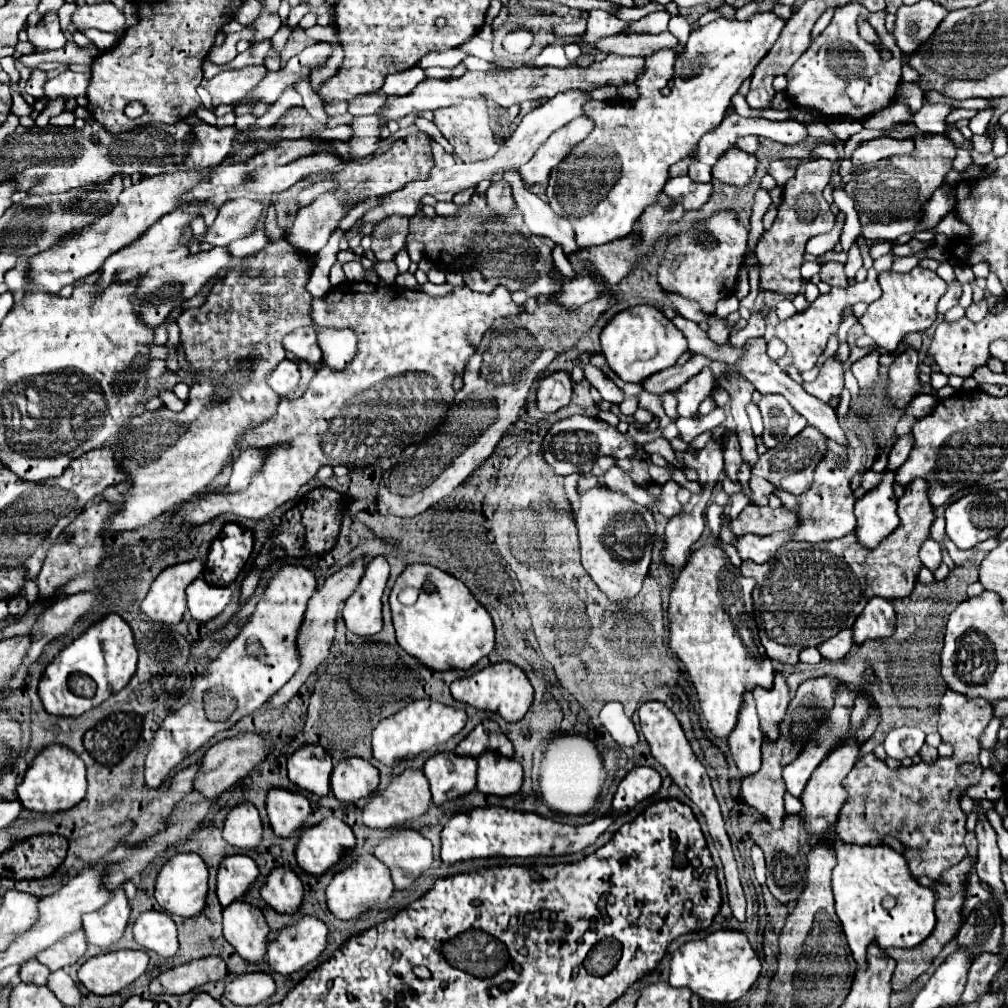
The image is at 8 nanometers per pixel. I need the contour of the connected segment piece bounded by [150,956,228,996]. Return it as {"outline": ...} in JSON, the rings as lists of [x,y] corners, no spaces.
{"outline":[[[210,956],[204,960],[192,960],[188,964],[176,966],[150,982],[152,994],[170,994],[182,996],[202,984],[218,982],[226,978],[226,964],[218,956]]]}

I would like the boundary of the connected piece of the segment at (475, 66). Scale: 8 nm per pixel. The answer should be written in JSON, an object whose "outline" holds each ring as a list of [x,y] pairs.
{"outline":[[[468,56],[463,60],[467,70],[470,71],[492,71],[496,69],[496,66],[493,63],[486,62],[482,59],[479,59],[475,56]]]}

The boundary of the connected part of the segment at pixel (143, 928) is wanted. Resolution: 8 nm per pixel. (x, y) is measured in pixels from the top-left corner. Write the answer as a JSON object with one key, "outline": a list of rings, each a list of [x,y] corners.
{"outline":[[[144,912],[134,922],[134,940],[144,950],[152,950],[164,958],[170,958],[178,952],[176,924],[164,912]]]}

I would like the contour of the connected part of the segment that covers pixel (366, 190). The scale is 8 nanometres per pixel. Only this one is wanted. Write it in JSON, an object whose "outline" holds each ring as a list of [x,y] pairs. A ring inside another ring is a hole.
{"outline":[[[414,132],[406,138],[394,140],[394,146],[390,150],[386,150],[380,156],[374,156],[370,162],[348,162],[346,166],[340,168],[338,174],[334,174],[332,178],[326,178],[322,182],[316,182],[314,186],[306,188],[304,192],[300,192],[300,196],[296,198],[296,202],[300,206],[310,204],[318,194],[328,192],[332,188],[342,188],[344,192],[348,192],[352,198],[356,200],[366,200],[368,196],[382,196],[382,194],[390,194],[398,188],[402,188],[402,184],[408,184],[410,180],[426,180],[426,176],[430,174],[430,168],[434,166],[434,156],[432,156],[432,146],[430,146],[432,138],[426,132]]]}

